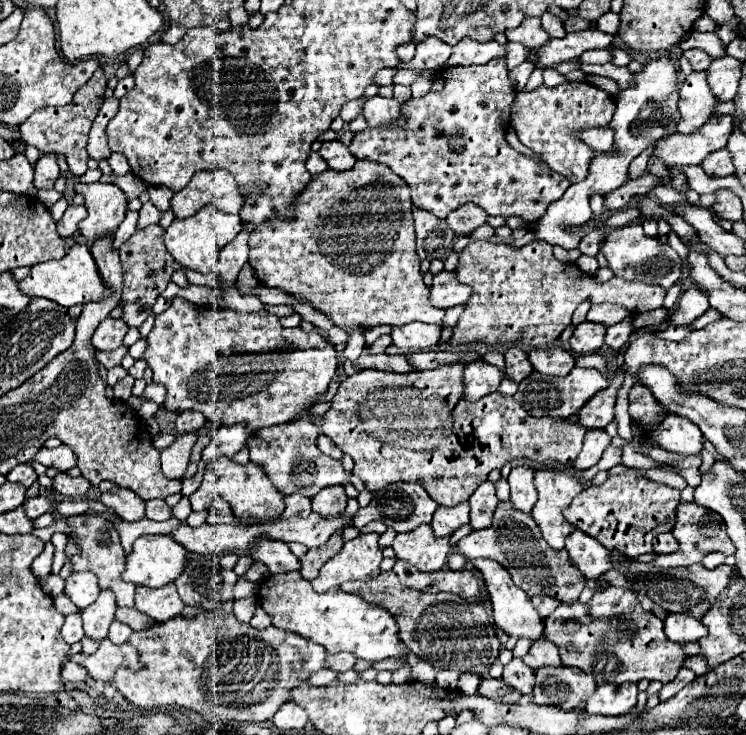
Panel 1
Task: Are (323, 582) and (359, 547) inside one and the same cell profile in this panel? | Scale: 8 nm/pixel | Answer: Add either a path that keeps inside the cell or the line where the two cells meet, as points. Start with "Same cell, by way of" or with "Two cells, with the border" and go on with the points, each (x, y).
Same cell, by way of (342, 563)

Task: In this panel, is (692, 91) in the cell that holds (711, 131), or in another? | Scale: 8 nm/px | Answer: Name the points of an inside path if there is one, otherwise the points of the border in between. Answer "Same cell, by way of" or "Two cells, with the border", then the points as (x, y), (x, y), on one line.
Two cells, with the border (677, 131), (683, 135), (690, 135), (702, 124), (709, 122), (710, 118), (715, 114)

